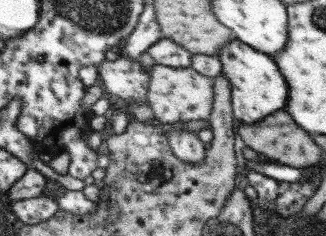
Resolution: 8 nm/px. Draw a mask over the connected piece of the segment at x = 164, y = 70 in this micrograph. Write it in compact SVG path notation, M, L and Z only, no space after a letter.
M155 64L151 69L147 100L157 119L162 123L184 123L194 119L208 121L214 101L213 78L196 73L190 66L172 68Z

